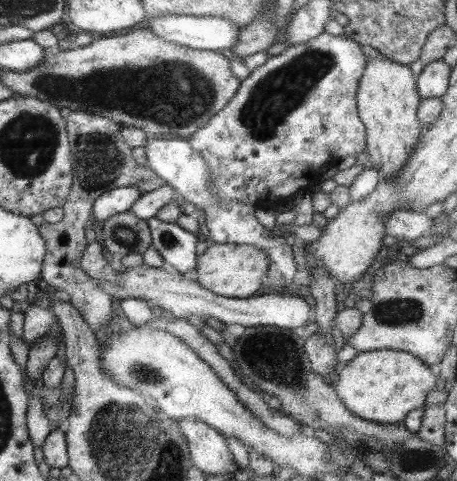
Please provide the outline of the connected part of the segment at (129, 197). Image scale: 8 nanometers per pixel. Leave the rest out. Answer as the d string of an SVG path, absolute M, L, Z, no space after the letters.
M120 186L110 190L94 201L92 220L106 221L114 214L128 212L140 196L142 193L134 186Z

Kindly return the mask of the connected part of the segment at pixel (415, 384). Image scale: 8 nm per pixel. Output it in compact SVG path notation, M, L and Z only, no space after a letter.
M373 350L358 353L337 374L334 388L344 406L367 421L400 424L411 410L425 407L428 392L436 386L436 368L426 365L413 354L397 350Z

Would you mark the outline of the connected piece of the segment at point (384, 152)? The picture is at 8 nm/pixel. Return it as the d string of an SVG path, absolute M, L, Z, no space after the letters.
M384 55L368 59L359 82L357 106L360 120L366 127L366 149L383 179L396 175L416 150L425 131L416 116L421 99L409 65L394 62Z

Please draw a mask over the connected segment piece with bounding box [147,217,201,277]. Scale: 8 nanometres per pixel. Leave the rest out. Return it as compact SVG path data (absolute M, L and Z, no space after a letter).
M156 217L151 218L147 224L153 247L162 255L166 267L193 277L197 270L196 245L200 236L187 232L176 223L161 222Z

